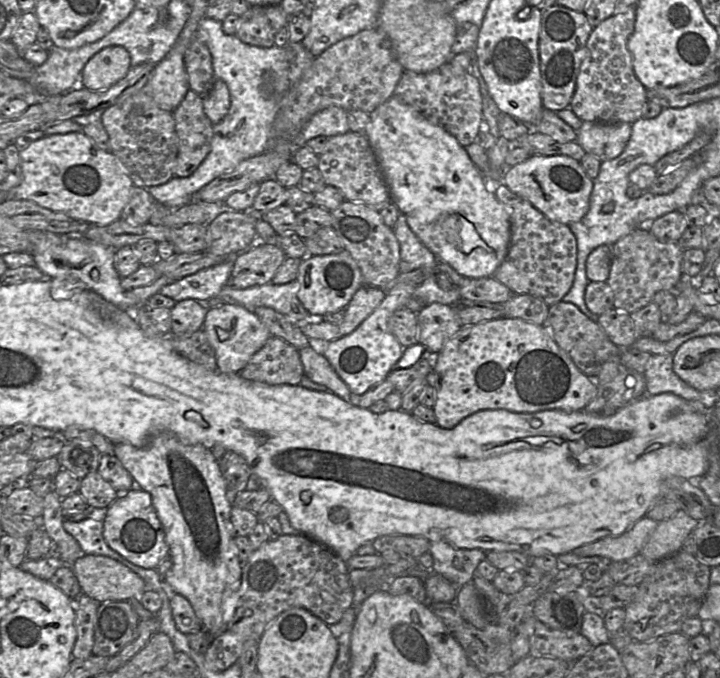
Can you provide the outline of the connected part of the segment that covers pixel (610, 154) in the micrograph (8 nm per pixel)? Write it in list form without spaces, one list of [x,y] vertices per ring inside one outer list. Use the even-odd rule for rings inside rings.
[[[583,121],[576,131],[576,142],[586,153],[596,156],[601,162],[618,157],[625,149],[632,125],[628,122],[603,123]]]

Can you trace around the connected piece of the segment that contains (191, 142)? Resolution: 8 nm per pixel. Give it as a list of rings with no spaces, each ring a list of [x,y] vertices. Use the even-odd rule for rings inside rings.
[[[190,89],[172,115],[177,134],[177,157],[173,162],[173,175],[188,177],[211,149],[213,124],[204,113],[203,96]]]

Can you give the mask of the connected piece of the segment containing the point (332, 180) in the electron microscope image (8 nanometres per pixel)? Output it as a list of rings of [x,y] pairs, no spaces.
[[[348,131],[328,137],[324,152],[317,157],[317,169],[325,184],[337,188],[345,200],[365,204],[378,212],[391,202],[376,157],[363,134]]]

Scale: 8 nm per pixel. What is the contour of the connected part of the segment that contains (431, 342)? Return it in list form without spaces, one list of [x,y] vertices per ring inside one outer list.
[[[433,302],[426,304],[417,312],[418,343],[424,345],[430,352],[438,354],[446,341],[451,338],[461,327],[453,305]]]

